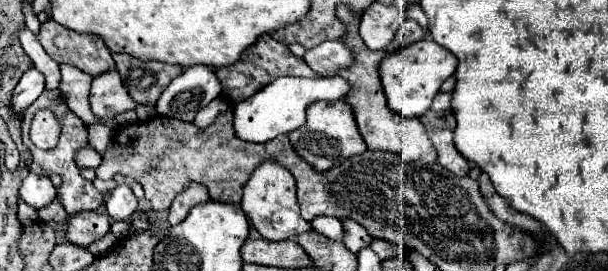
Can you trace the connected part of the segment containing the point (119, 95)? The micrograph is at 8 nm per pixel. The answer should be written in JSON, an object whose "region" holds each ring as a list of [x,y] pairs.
{"region":[[[115,69],[93,77],[89,103],[91,111],[97,117],[113,117],[121,111],[137,107],[137,103],[129,97],[127,89],[123,87],[123,81]]]}

